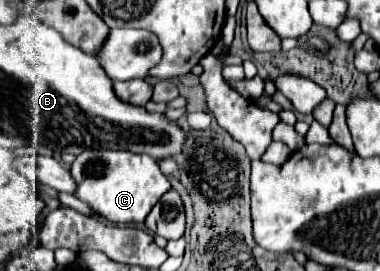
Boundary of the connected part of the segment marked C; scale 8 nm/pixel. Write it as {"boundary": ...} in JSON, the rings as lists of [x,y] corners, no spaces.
{"boundary":[[[87,149],[75,157],[71,165],[71,175],[77,183],[73,195],[87,203],[97,217],[117,225],[143,223],[151,207],[171,189],[171,183],[161,173],[153,157],[127,151]]]}

